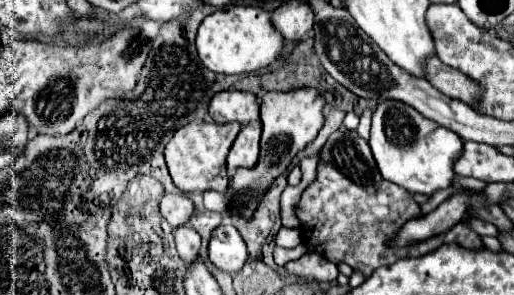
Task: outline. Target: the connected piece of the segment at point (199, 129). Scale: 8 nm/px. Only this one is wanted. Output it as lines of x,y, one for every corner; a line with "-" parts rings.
189,122
187,126
179,128
165,146
165,160
175,186
181,192
205,192
205,190
225,192
227,190
225,160
239,130
241,126
237,122
231,124

